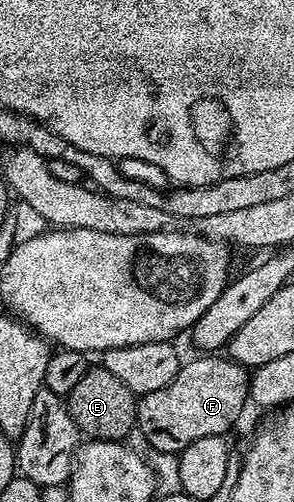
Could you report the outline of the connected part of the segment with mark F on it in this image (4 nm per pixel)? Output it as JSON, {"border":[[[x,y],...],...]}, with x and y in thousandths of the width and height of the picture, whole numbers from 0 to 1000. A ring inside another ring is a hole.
{"border":[[[670,709],[684,713],[656,713],[619,727],[616,737],[595,749],[595,757],[582,757],[582,765],[565,765],[558,773],[537,773],[531,781],[500,781],[476,787],[466,795],[466,847],[463,855],[486,861],[486,869],[500,869],[507,886],[524,888],[541,900],[568,900],[571,904],[605,906],[619,896],[636,892],[636,884],[663,884],[663,876],[690,876],[690,869],[765,869],[776,867],[776,857],[803,845],[820,833],[820,823],[830,821],[833,809],[847,801],[847,757],[854,751],[850,739],[816,723],[793,719],[776,709]]]}

